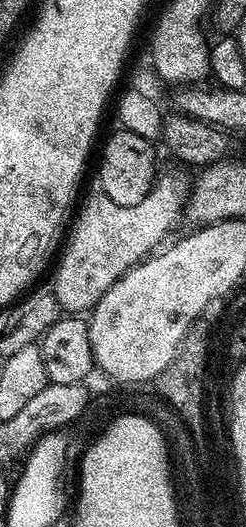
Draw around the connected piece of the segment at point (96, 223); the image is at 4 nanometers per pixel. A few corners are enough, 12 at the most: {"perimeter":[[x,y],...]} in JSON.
{"perimeter":[[162,171],[141,204],[95,192],[55,270],[60,311],[89,312],[168,241],[189,174]]}

